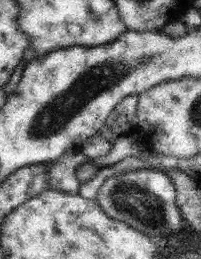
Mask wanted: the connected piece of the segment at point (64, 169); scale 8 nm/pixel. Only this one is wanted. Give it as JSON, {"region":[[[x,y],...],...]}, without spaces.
{"region":[[[79,151],[66,152],[52,162],[46,162],[49,174],[49,188],[78,195],[81,182],[76,177],[76,168],[88,159]]]}

